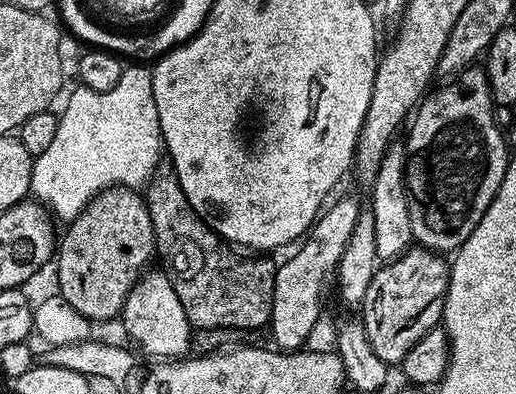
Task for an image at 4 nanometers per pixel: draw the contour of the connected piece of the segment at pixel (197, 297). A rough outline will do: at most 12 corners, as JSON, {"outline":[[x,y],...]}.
{"outline":[[173,172],[145,190],[154,247],[195,330],[270,320],[275,262],[245,261]]}

